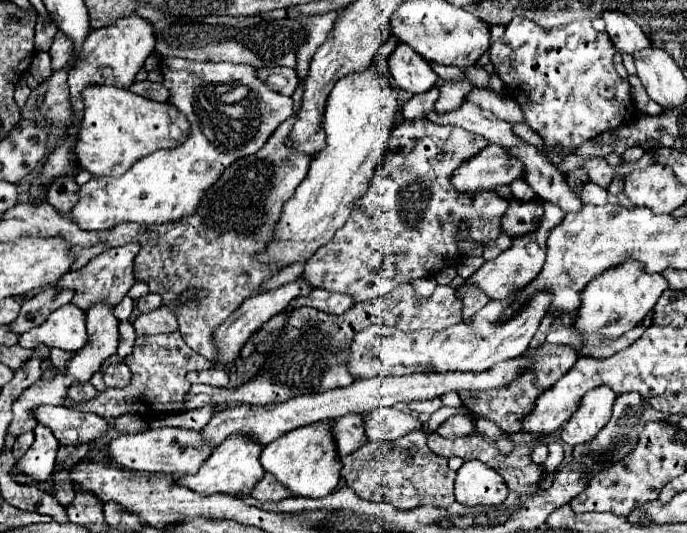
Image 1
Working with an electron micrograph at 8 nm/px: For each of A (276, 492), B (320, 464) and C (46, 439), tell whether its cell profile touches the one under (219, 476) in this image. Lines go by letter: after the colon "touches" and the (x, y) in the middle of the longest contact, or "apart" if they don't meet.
A: touches (256, 483)
B: touches (260, 461)
C: apart

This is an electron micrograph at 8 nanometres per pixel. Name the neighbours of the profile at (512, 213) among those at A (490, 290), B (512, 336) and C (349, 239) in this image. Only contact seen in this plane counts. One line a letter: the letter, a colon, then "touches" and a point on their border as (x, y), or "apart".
A: touches (537, 226)
B: apart
C: touches (504, 211)

